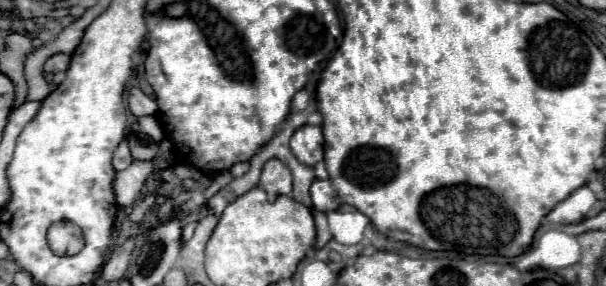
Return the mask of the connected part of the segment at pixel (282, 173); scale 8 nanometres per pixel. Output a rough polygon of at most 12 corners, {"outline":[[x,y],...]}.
{"outline":[[270,159],[260,185],[268,201],[292,193],[292,173],[282,161]]}

